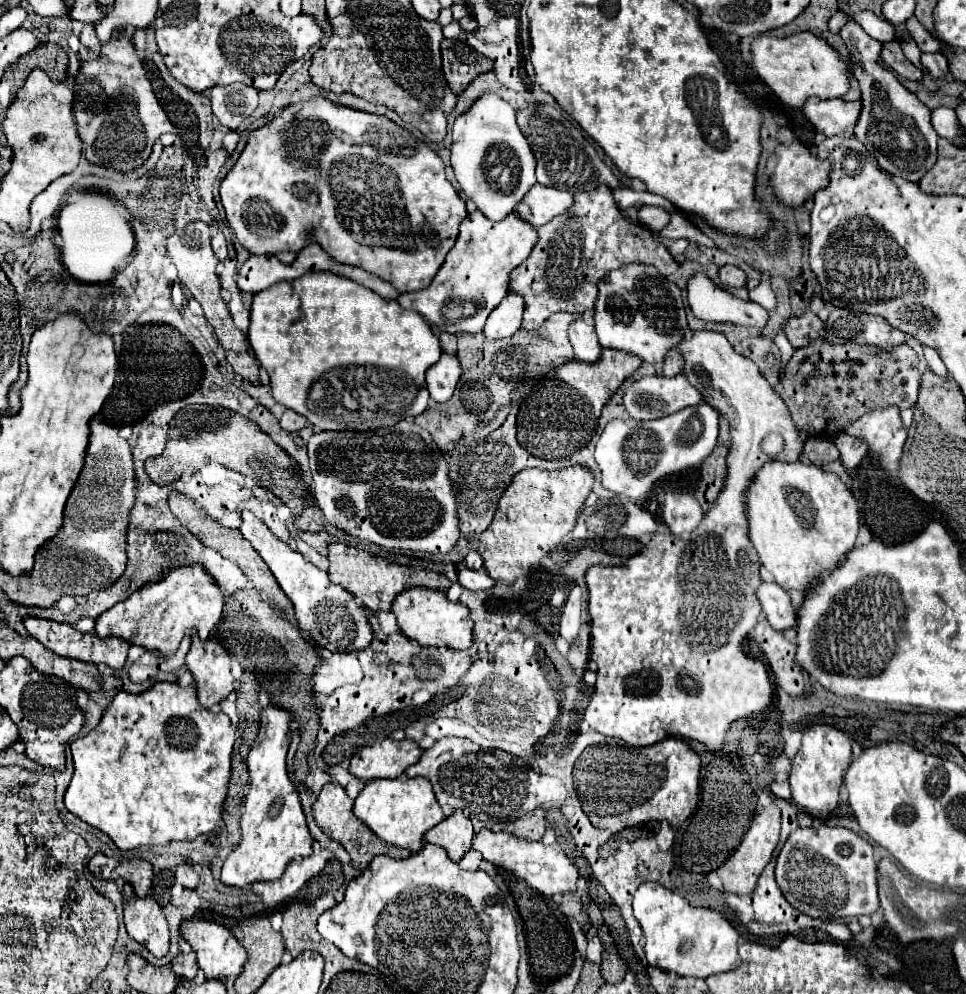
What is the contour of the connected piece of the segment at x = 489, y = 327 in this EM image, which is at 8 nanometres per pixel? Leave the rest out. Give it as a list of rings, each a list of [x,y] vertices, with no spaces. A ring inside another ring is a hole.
[[[508,294],[488,316],[486,326],[482,334],[490,340],[500,340],[500,338],[510,338],[522,322],[524,314],[524,300],[520,294]]]

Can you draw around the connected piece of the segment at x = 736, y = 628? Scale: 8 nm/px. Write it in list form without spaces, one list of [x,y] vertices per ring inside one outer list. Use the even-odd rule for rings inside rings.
[[[702,330],[702,332],[696,332],[696,334],[688,336],[688,338],[684,338],[678,348],[680,348],[680,354],[686,360],[686,364],[684,364],[686,378],[692,382],[694,388],[700,390],[704,402],[710,404],[710,406],[714,406],[714,410],[718,410],[718,414],[724,416],[728,420],[728,424],[730,424],[730,440],[732,440],[732,444],[730,444],[728,460],[726,460],[728,472],[726,472],[724,486],[722,486],[722,490],[720,490],[714,506],[704,514],[702,522],[698,524],[698,528],[692,534],[688,534],[684,538],[678,538],[678,536],[672,536],[672,534],[654,534],[652,540],[650,540],[650,544],[640,554],[628,558],[626,564],[622,564],[622,566],[592,566],[592,568],[586,570],[586,586],[588,586],[588,594],[590,594],[590,598],[588,598],[588,614],[590,614],[590,624],[592,624],[592,630],[590,630],[590,636],[592,636],[592,640],[590,640],[590,658],[598,664],[598,680],[596,680],[596,690],[594,690],[592,698],[590,698],[590,704],[588,704],[586,712],[584,712],[584,720],[596,732],[608,730],[608,736],[620,738],[626,744],[638,746],[638,748],[652,746],[652,744],[668,738],[668,734],[670,736],[678,736],[680,734],[682,738],[696,740],[696,742],[704,744],[710,752],[718,752],[724,746],[726,732],[728,732],[728,728],[730,728],[732,722],[744,720],[750,714],[760,712],[760,710],[764,710],[766,706],[772,704],[772,686],[770,686],[770,702],[764,702],[764,704],[758,706],[758,702],[750,702],[750,698],[748,698],[748,660],[756,660],[756,658],[748,658],[748,654],[744,654],[742,642],[754,630],[756,622],[758,622],[758,616],[762,612],[762,606],[760,606],[758,596],[756,596],[756,588],[758,588],[758,582],[760,582],[760,558],[758,558],[758,554],[756,554],[756,550],[754,550],[754,546],[752,546],[752,542],[748,538],[744,492],[750,486],[750,480],[756,478],[756,474],[762,468],[762,464],[766,464],[770,460],[760,450],[760,442],[762,442],[762,438],[766,434],[778,432],[778,434],[784,436],[784,442],[786,442],[784,452],[778,454],[778,458],[776,458],[780,462],[796,462],[796,460],[800,460],[800,454],[804,452],[804,442],[800,438],[798,428],[794,426],[794,422],[790,418],[790,410],[784,404],[784,400],[766,382],[766,378],[760,374],[758,366],[752,360],[748,360],[748,358],[744,358],[744,356],[740,356],[740,354],[734,352],[734,348],[730,346],[730,342],[726,340],[724,334]]]

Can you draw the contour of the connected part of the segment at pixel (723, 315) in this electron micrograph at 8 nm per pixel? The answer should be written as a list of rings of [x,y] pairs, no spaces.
[[[696,272],[688,280],[688,304],[696,318],[704,322],[730,322],[742,328],[764,328],[768,312],[750,300],[740,300],[728,290],[714,284],[704,272]]]

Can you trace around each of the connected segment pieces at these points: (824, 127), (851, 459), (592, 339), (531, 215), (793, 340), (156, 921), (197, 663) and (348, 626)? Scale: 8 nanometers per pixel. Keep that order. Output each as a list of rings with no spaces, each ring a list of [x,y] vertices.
[[[808,98],[802,106],[802,114],[812,122],[816,132],[824,136],[840,136],[850,138],[854,132],[854,124],[858,120],[862,104],[860,102],[844,102],[840,98],[820,100]]]
[[[836,434],[832,438],[834,446],[838,448],[840,452],[840,462],[846,470],[848,476],[854,476],[856,474],[856,468],[860,466],[862,458],[866,456],[868,452],[868,446],[866,442],[862,442],[860,438],[854,438],[854,436],[848,436],[848,434]]]
[[[576,318],[576,322],[570,324],[570,342],[574,346],[576,360],[582,360],[586,364],[596,364],[600,360],[602,346],[598,342],[596,330],[582,318]]]
[[[534,184],[532,190],[524,196],[524,200],[516,206],[516,214],[530,222],[534,228],[550,222],[554,216],[562,214],[572,206],[572,194],[556,188],[546,188],[542,184]]]
[[[804,312],[802,316],[792,316],[784,324],[784,334],[794,348],[808,346],[812,340],[820,338],[822,332],[824,332],[824,324],[812,312]]]
[[[130,884],[122,888],[122,896],[124,896],[126,932],[136,942],[146,946],[150,954],[154,954],[156,958],[164,958],[168,954],[170,936],[162,908],[150,896],[138,898],[130,888]]]
[[[192,632],[192,646],[186,656],[186,666],[196,680],[198,702],[204,708],[220,704],[234,690],[230,656],[218,642],[202,642],[198,634]]]
[[[252,512],[242,514],[240,532],[246,540],[250,540],[254,550],[260,554],[260,558],[266,562],[266,566],[278,580],[284,594],[294,604],[294,616],[298,620],[298,626],[312,642],[318,642],[318,646],[328,648],[330,652],[352,652],[370,646],[372,626],[366,618],[366,610],[358,602],[354,602],[354,596],[350,592],[346,592],[338,584],[332,584],[326,572],[320,572],[302,554],[290,550],[290,546],[276,538],[268,530],[268,526],[262,520],[258,520]]]

